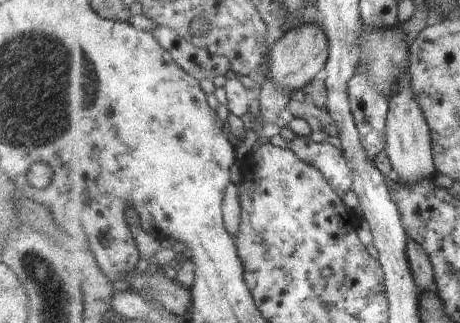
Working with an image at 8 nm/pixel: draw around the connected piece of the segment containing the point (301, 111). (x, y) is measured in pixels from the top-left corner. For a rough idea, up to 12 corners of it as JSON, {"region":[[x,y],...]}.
{"region":[[293,97],[288,108],[313,130],[311,141],[327,143],[327,124],[334,124],[329,109]]}

